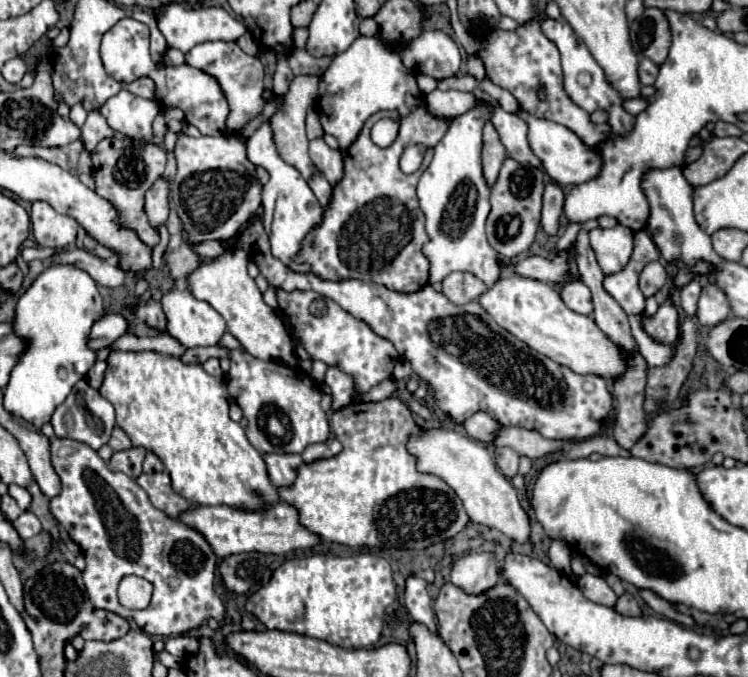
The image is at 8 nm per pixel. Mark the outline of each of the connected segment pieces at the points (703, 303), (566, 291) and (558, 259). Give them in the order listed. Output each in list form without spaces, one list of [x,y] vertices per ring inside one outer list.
[[[705,283],[697,309],[699,323],[703,327],[715,327],[719,325],[719,321],[725,321],[727,317],[731,317],[727,295],[715,283]]]
[[[579,279],[577,281],[569,281],[569,283],[565,283],[561,287],[561,299],[575,313],[581,313],[581,315],[591,315],[593,313],[591,291]]]
[[[557,251],[557,255],[553,259],[547,257],[527,257],[523,261],[519,261],[515,265],[515,271],[523,277],[531,277],[531,279],[539,279],[545,281],[549,285],[557,285],[561,281],[569,281],[571,273],[569,273],[569,255],[567,251]]]

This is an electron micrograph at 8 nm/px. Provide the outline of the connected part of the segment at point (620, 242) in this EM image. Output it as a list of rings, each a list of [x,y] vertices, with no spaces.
[[[617,225],[613,229],[593,229],[589,233],[591,247],[597,255],[599,267],[605,275],[613,275],[625,269],[633,251],[633,231]]]

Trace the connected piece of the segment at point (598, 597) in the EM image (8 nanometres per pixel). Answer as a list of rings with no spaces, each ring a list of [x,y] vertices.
[[[583,575],[579,581],[577,581],[581,593],[595,601],[595,603],[601,603],[601,605],[607,605],[607,607],[613,607],[615,601],[617,601],[617,595],[613,593],[613,589],[607,585],[607,581],[601,577],[601,575]]]

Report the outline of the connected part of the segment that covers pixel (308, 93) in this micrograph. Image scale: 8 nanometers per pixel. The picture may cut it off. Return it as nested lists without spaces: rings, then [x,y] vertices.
[[[297,75],[293,81],[291,81],[291,89],[289,93],[283,97],[279,109],[271,115],[269,119],[269,125],[273,129],[273,139],[275,139],[275,145],[277,145],[277,151],[281,155],[281,159],[289,165],[293,165],[301,175],[303,179],[309,183],[309,187],[313,189],[313,193],[317,195],[319,203],[323,207],[327,207],[331,203],[331,191],[333,191],[333,185],[321,175],[321,171],[315,167],[315,163],[311,161],[309,157],[309,151],[307,151],[307,137],[305,137],[305,117],[307,117],[307,111],[315,107],[317,103],[317,85],[319,85],[319,77],[317,75]]]

